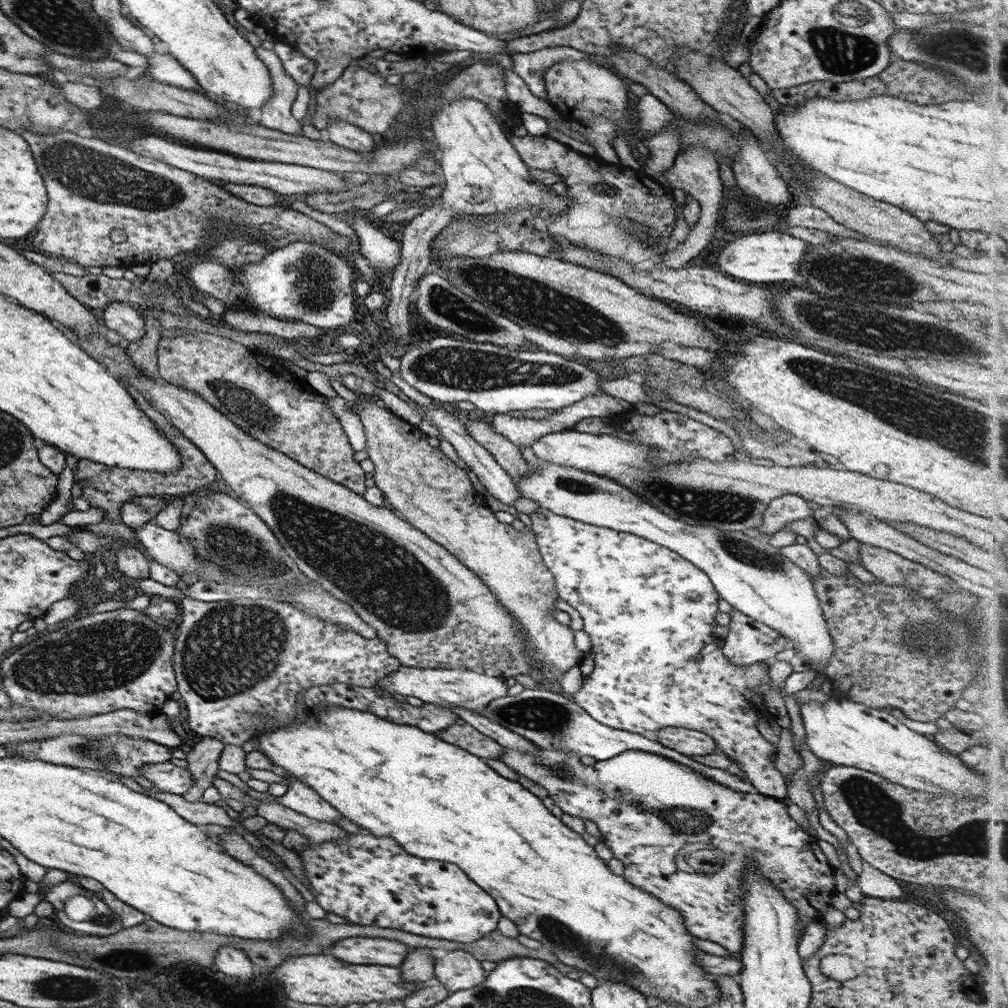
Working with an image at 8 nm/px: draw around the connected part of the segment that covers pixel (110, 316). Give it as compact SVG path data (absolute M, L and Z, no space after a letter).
M110 302L103 308L103 326L105 330L116 332L124 343L139 341L145 330L141 310L127 302Z

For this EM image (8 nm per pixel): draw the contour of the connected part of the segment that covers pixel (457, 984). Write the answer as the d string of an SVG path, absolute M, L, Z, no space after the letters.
M462 950L447 951L442 958L434 959L433 974L433 981L452 992L473 988L486 975L479 961Z

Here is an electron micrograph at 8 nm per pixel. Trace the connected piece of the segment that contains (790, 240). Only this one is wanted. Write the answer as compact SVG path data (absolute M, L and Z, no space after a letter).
M765 232L765 234L740 235L723 246L716 263L729 277L747 282L781 282L791 280L798 274L799 263L807 251L807 242L787 233Z

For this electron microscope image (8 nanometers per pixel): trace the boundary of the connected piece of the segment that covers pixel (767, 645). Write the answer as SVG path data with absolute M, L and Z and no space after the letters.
M734 608L728 615L727 635L720 649L735 668L749 672L756 663L772 661L777 652L787 648L787 640L778 630Z

